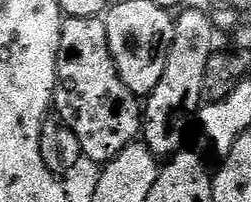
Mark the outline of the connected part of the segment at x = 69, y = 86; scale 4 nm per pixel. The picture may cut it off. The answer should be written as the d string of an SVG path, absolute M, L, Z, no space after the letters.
M66 18L60 32L60 52L56 68L56 88L52 110L67 130L76 132L83 159L105 164L124 148L139 141L144 121L144 106L120 80L120 72L108 48L105 21L96 18Z

